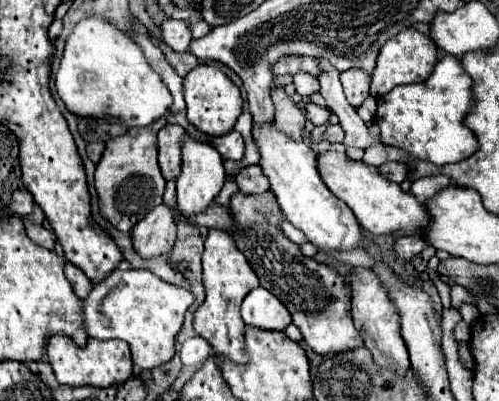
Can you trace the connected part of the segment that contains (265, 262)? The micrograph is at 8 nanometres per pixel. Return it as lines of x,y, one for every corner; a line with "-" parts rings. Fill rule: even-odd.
269,192
261,196
235,194
231,198
231,212
237,228
229,234
233,236
237,248
247,256
261,286
275,294
291,312
293,324
301,330
307,346
323,356
335,356
361,348
363,340
351,320
351,290
343,286
343,278
339,278
335,270
303,256
297,244
285,238
279,228
281,212
275,196

